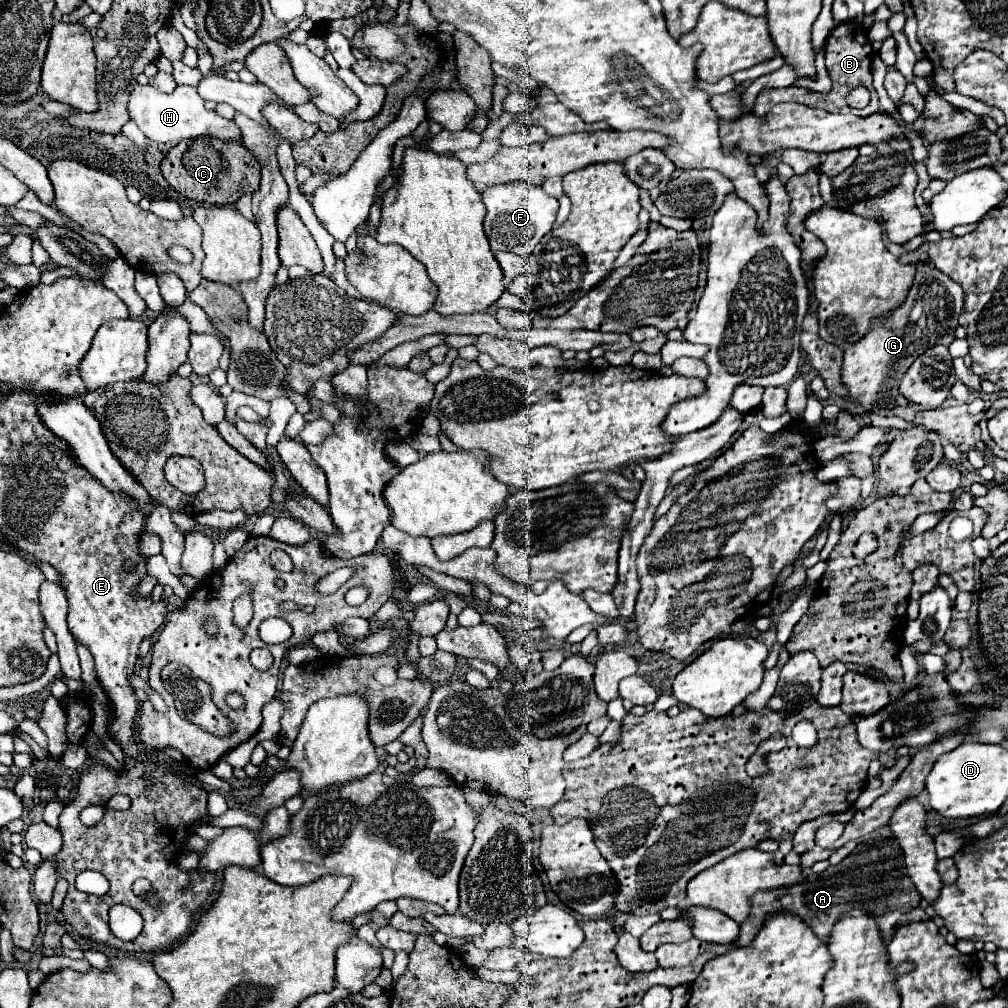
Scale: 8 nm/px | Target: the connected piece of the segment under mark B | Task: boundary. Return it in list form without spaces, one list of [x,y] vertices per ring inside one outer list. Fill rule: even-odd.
[[[855,21],[849,23],[849,29],[843,29],[841,25],[841,31],[835,31],[827,37],[825,41],[825,65],[827,65],[827,71],[829,71],[829,77],[833,81],[833,87],[829,93],[817,93],[817,91],[811,91],[811,89],[803,89],[803,87],[785,87],[785,89],[771,89],[771,87],[765,87],[759,95],[757,95],[757,101],[755,101],[755,107],[753,107],[753,113],[763,117],[765,113],[769,113],[771,107],[779,105],[779,103],[789,103],[789,101],[795,101],[795,103],[803,103],[803,105],[811,105],[811,107],[823,107],[825,111],[831,111],[831,113],[854,113],[859,117],[867,117],[879,111],[880,103],[877,92],[873,87],[873,79],[871,79],[871,55],[873,55],[873,47],[869,45],[869,39],[867,39],[867,31],[863,27],[863,23]],[[857,85],[865,85],[870,91],[870,103],[862,110],[852,109],[845,103],[845,95],[851,87],[857,87]]]

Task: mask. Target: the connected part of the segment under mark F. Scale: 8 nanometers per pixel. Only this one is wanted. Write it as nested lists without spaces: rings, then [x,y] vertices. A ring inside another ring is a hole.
[[[523,181],[487,187],[483,191],[483,203],[487,207],[483,225],[491,251],[511,251],[517,255],[529,255],[535,249],[541,237],[551,231],[559,209],[555,197],[547,195],[541,187]]]

